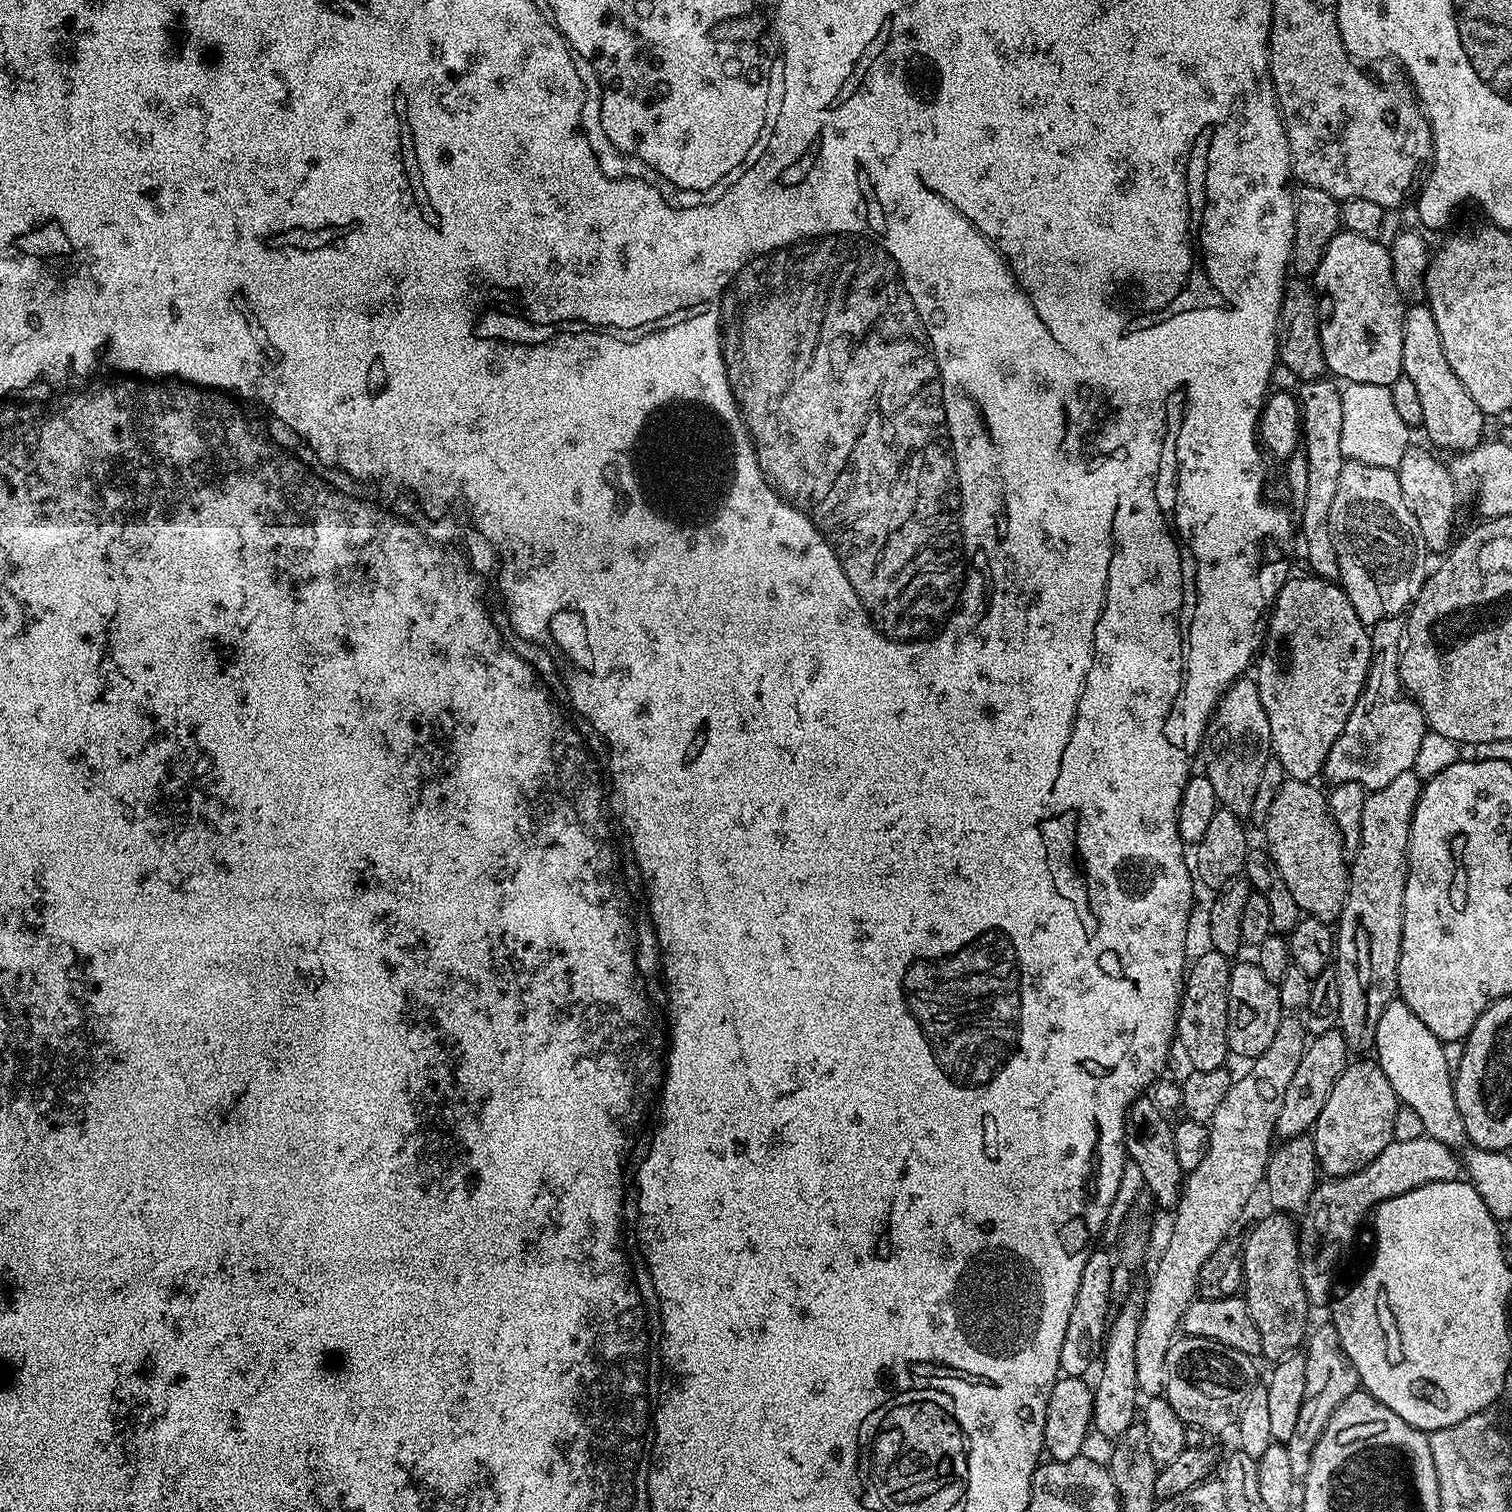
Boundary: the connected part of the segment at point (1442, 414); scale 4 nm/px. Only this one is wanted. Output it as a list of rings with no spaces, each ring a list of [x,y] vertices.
[[[1416,302],[1404,313],[1404,329],[1402,330],[1402,366],[1403,375],[1414,382],[1418,389],[1418,399],[1422,401],[1422,432],[1425,432],[1440,448],[1449,448],[1449,453],[1459,454],[1471,452],[1485,439],[1484,423],[1486,417],[1482,410],[1478,410],[1474,398],[1466,394],[1466,386],[1458,382],[1458,374],[1450,370],[1450,362],[1446,362],[1446,353],[1442,351],[1442,338],[1438,338],[1438,322],[1434,322],[1434,314],[1427,303]]]

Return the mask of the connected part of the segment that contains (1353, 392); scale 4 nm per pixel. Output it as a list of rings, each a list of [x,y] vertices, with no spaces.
[[[1347,383],[1341,389],[1341,398],[1342,452],[1345,459],[1395,470],[1402,462],[1402,455],[1411,447],[1412,430],[1395,411],[1391,387]]]

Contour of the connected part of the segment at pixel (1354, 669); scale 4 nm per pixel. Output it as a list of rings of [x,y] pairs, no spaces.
[[[1311,574],[1295,576],[1284,581],[1270,609],[1262,651],[1254,664],[1254,679],[1266,718],[1270,718],[1272,756],[1282,762],[1287,779],[1312,782],[1323,773],[1326,754],[1338,742],[1350,710],[1362,694],[1371,665],[1371,635],[1339,583]]]

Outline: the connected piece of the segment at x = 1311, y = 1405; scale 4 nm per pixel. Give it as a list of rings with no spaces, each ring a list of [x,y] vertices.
[[[1324,1322],[1321,1328],[1311,1329],[1302,1355],[1306,1358],[1306,1394],[1302,1410],[1298,1414],[1298,1426],[1294,1426],[1294,1434],[1290,1434],[1290,1438],[1286,1441],[1290,1454],[1290,1467],[1293,1468],[1297,1478],[1308,1475],[1316,1443],[1326,1430],[1334,1410],[1338,1410],[1338,1406],[1342,1406],[1342,1402],[1346,1402],[1346,1398],[1350,1398],[1350,1394],[1358,1390],[1354,1366],[1342,1348],[1338,1330],[1332,1327],[1331,1323]]]

